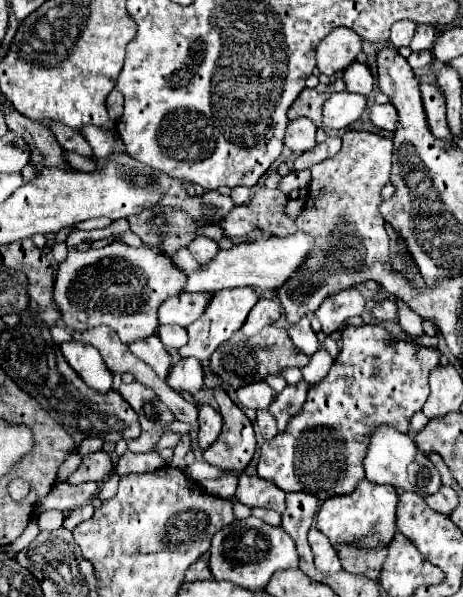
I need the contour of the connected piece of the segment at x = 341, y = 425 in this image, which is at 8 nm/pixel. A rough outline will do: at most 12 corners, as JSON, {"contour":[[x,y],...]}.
{"contour":[[346,326],[338,358],[256,474],[352,492],[374,424],[408,430],[432,348]]}

